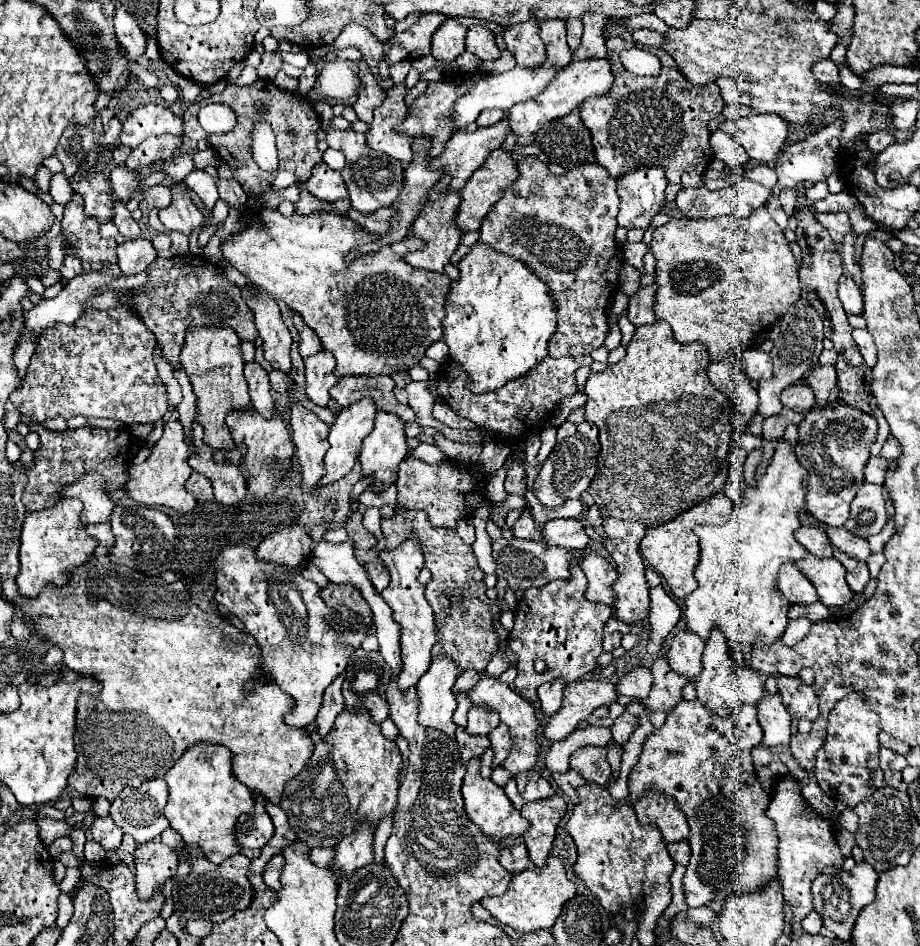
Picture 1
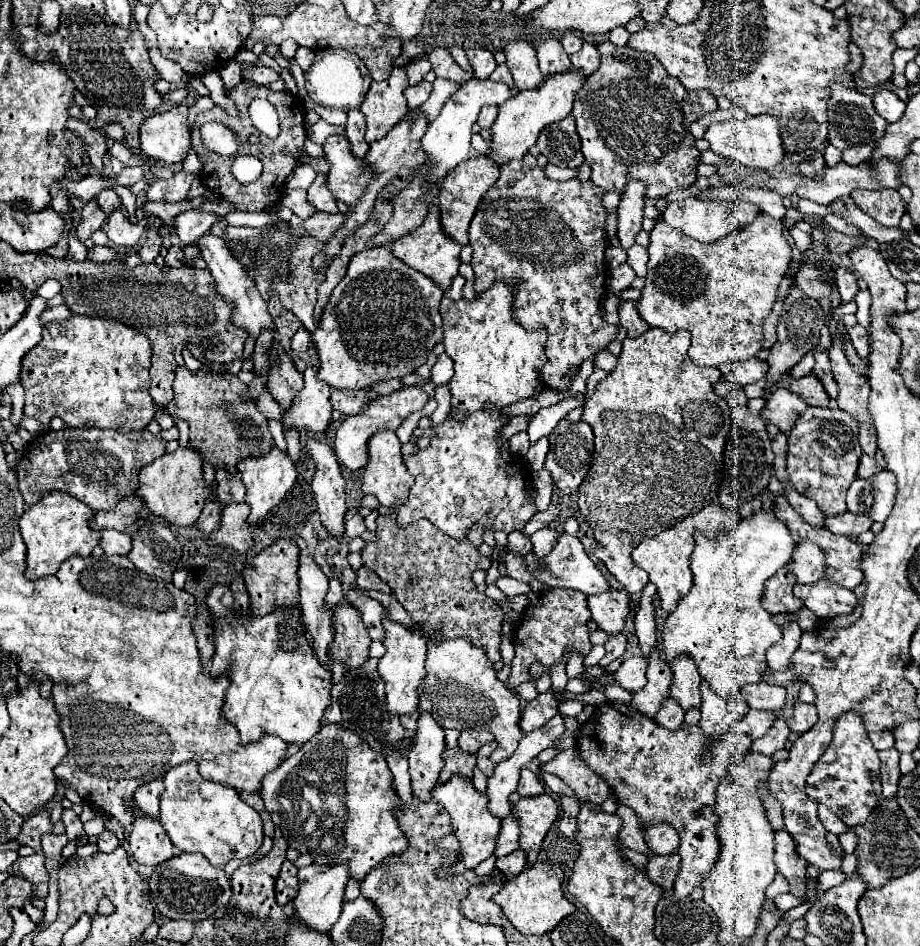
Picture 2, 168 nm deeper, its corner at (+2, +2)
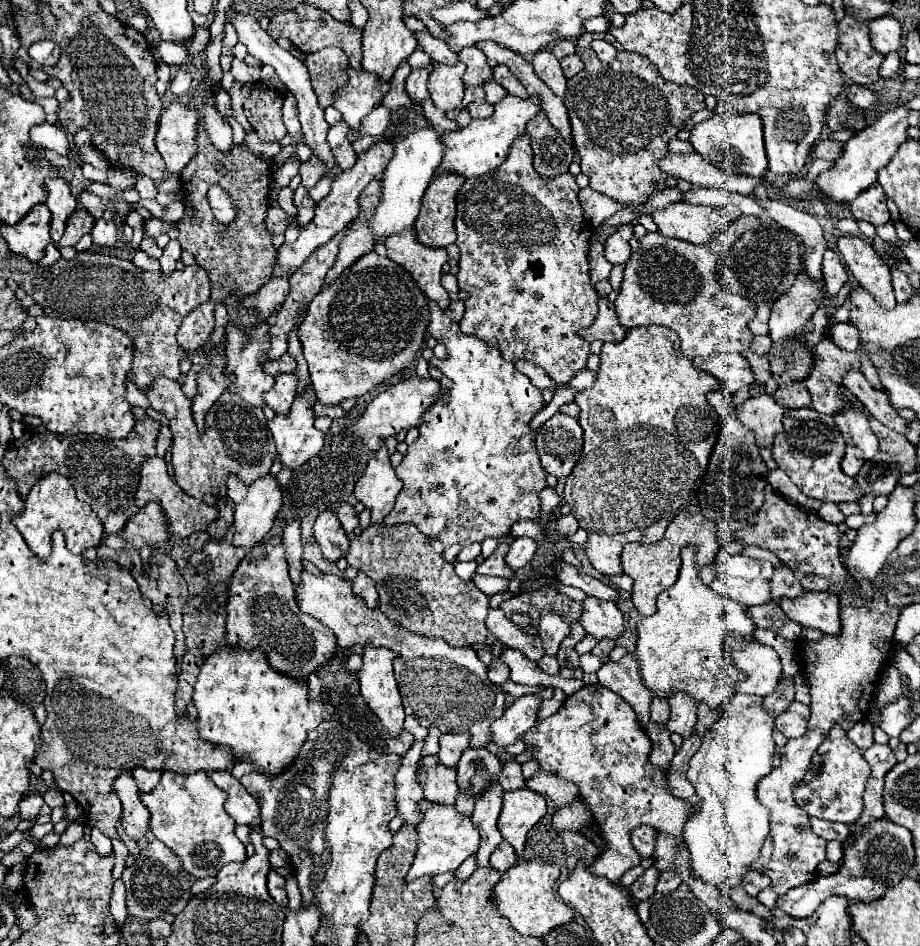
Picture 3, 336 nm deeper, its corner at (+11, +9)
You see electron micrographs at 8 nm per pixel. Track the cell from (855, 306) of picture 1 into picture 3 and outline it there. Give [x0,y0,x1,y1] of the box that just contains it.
[822,249,848,295]

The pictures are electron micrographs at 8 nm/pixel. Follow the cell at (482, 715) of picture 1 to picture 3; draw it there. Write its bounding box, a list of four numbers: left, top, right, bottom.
[438,733,468,767]

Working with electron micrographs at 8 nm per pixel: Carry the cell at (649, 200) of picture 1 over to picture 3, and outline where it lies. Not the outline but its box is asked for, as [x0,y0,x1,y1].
[604,225,632,265]

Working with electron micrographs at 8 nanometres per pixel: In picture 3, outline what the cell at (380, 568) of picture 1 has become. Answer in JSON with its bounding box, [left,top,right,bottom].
[352,573,378,607]

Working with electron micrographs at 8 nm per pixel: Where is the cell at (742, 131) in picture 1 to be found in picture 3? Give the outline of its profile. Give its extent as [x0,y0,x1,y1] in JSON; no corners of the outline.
[690,113,766,177]

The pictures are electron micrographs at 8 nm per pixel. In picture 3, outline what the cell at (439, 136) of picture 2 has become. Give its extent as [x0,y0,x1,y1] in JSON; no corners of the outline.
[368,125,444,245]

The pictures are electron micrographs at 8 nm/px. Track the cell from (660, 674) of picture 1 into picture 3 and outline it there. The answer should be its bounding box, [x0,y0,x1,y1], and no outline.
[646,723,674,771]

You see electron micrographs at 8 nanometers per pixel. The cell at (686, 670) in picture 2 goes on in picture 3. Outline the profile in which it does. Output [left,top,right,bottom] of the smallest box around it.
[666,695,696,737]

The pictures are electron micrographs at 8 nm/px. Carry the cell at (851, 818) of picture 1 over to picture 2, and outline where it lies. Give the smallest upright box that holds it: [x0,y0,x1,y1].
[839,828,857,854]

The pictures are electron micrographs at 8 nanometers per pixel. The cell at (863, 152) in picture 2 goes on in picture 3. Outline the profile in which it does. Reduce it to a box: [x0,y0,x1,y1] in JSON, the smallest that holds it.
[814,139,842,161]

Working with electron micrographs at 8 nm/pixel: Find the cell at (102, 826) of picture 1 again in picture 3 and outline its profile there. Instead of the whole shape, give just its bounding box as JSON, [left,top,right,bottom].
[90,827,112,857]

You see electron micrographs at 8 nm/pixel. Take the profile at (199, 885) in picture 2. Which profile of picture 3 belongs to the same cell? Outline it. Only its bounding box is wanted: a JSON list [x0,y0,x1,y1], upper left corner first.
[122,839,196,921]

